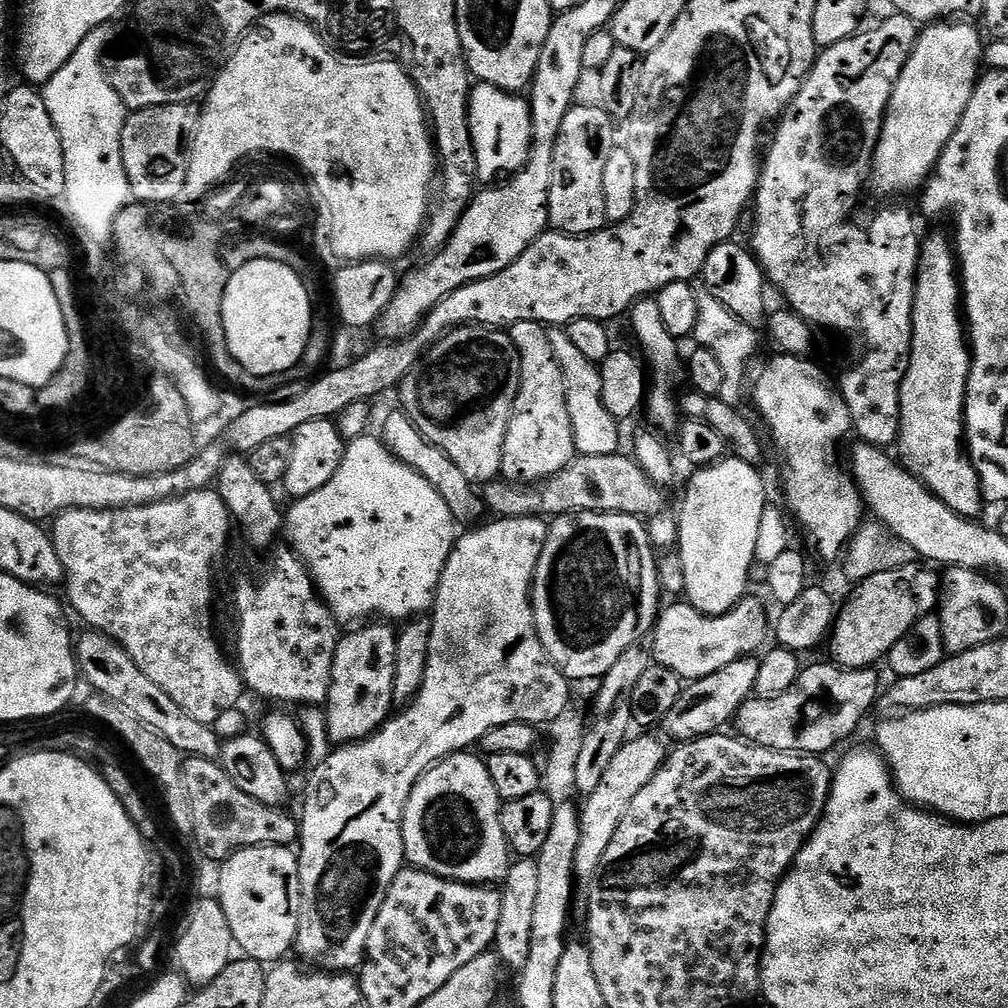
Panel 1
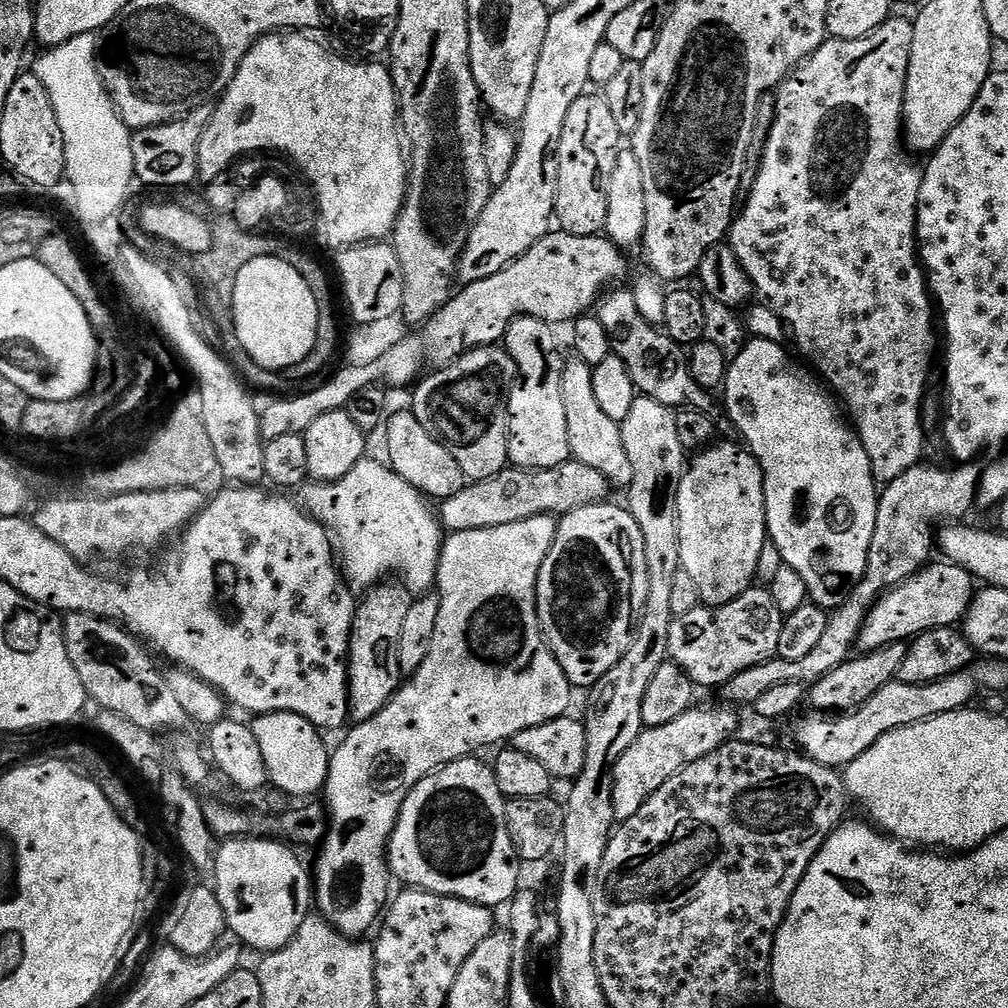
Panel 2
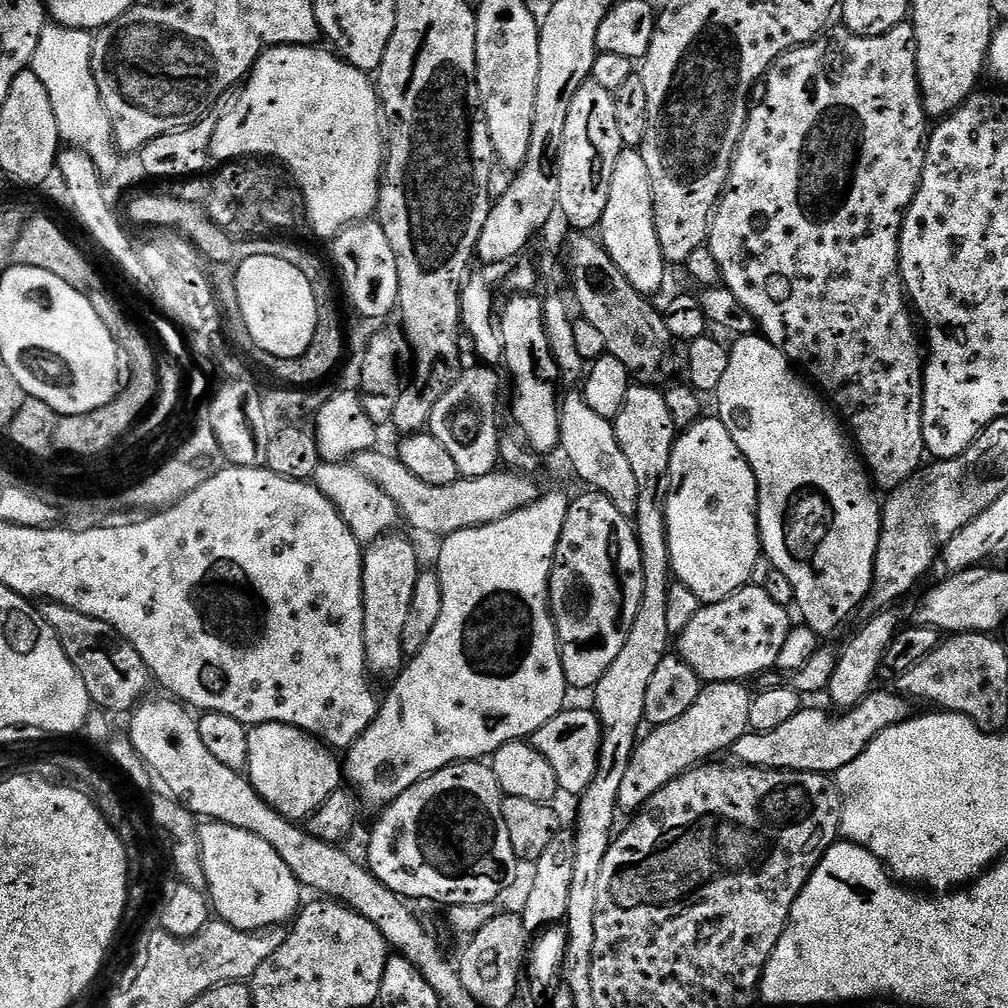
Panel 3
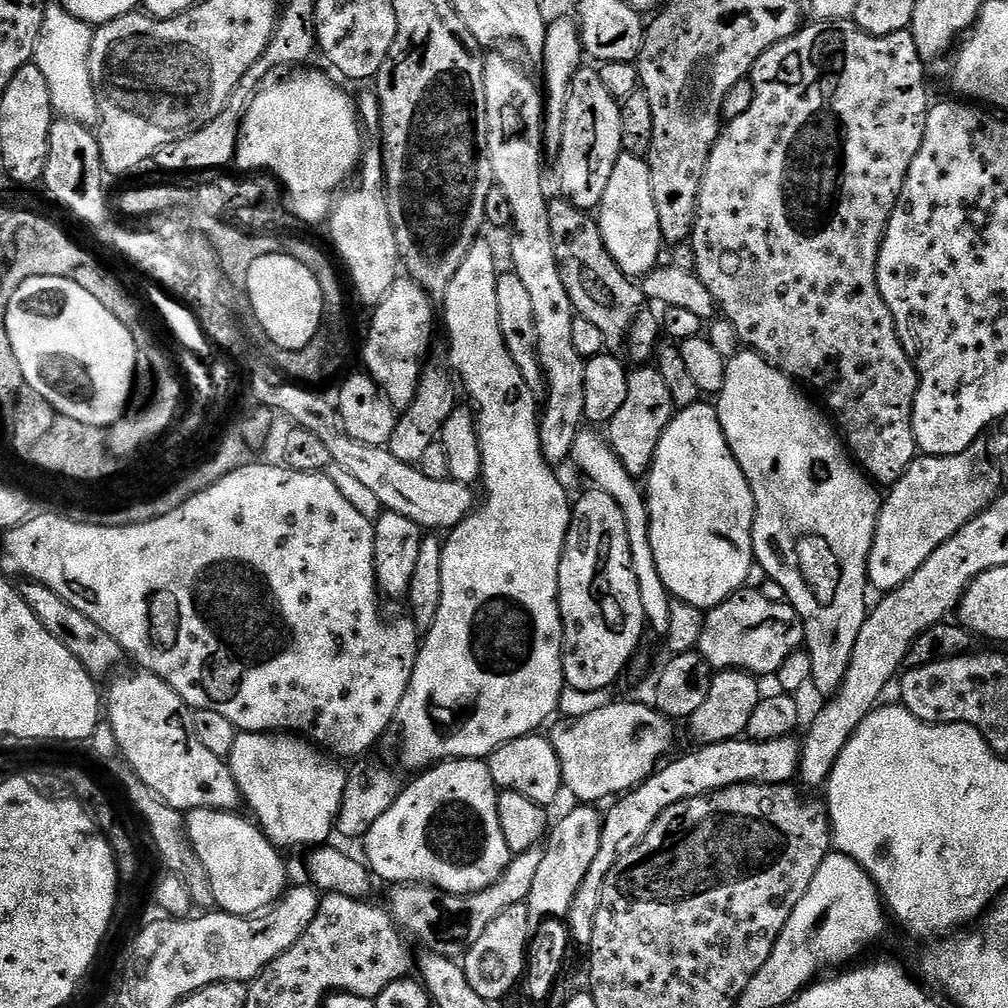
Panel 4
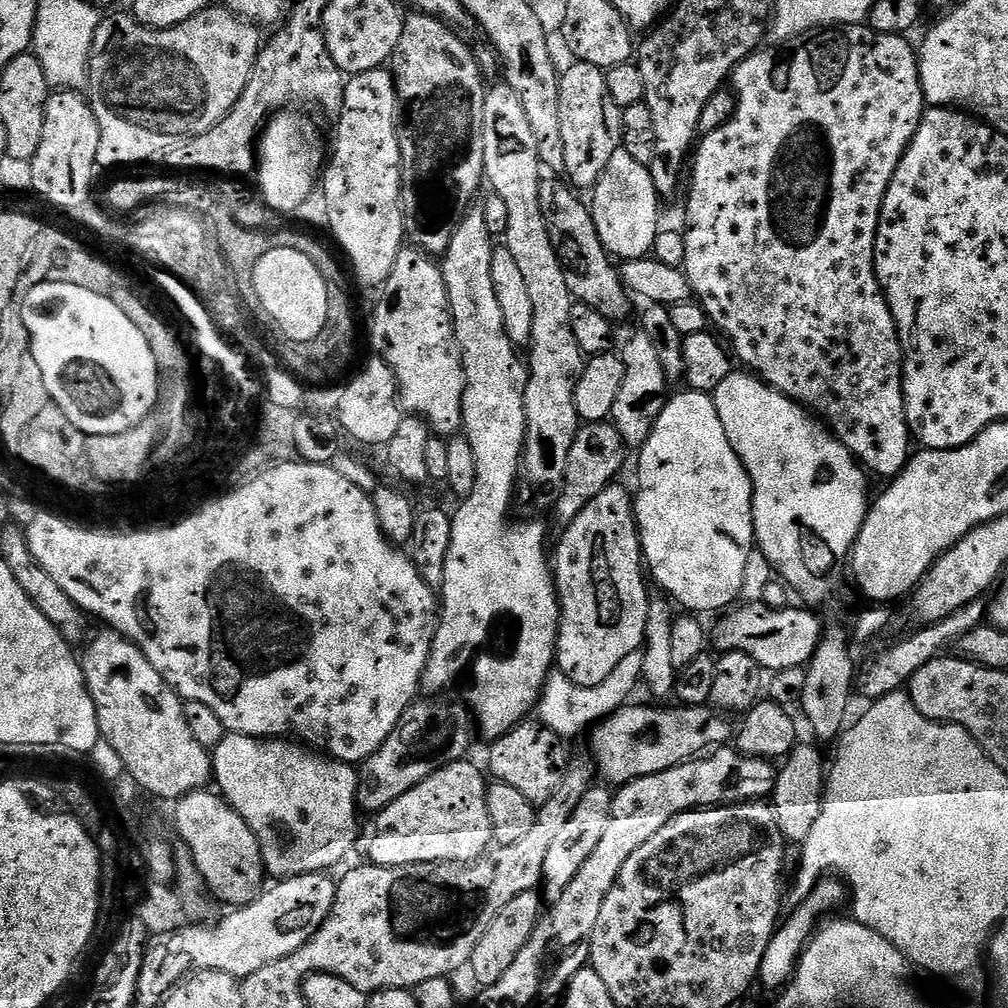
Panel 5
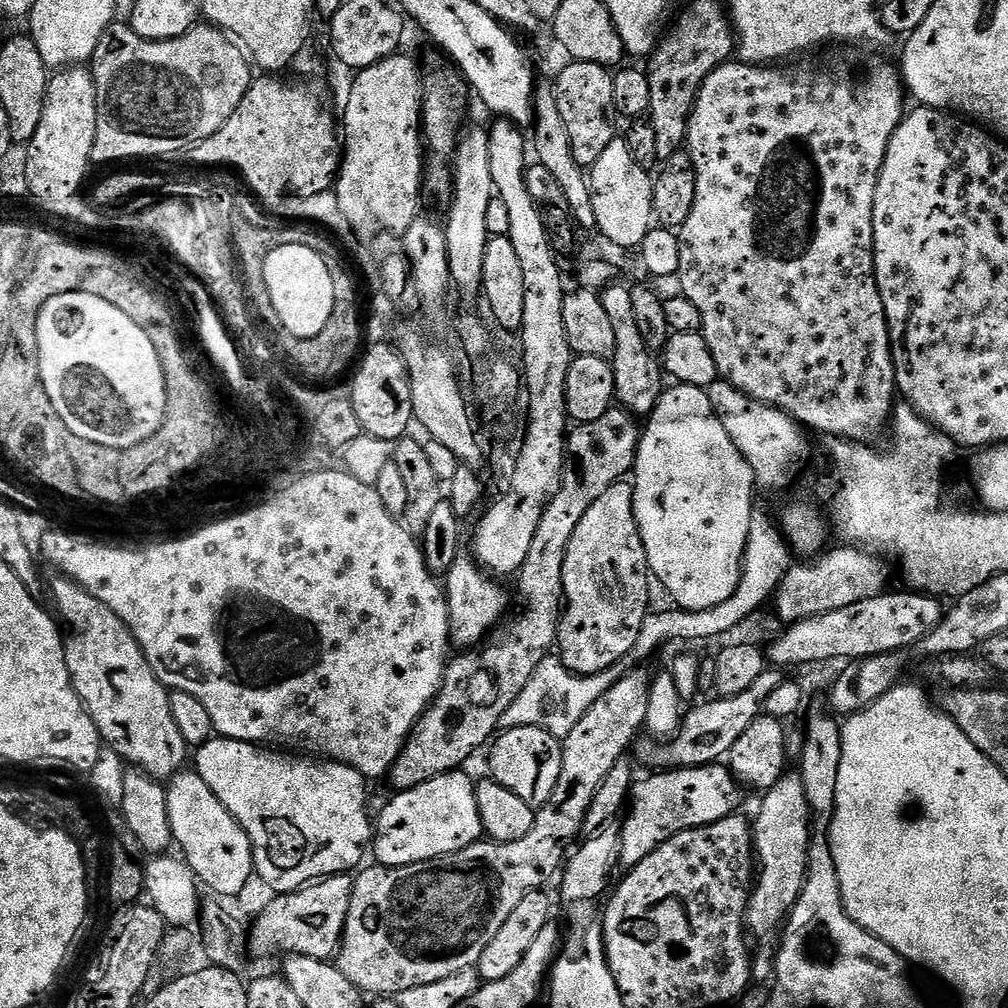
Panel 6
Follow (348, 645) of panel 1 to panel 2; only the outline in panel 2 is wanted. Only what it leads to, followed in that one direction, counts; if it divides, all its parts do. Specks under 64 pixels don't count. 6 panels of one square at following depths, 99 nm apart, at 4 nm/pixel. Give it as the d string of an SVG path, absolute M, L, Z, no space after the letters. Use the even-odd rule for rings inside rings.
M399 582L374 584L359 597L348 651L348 714L353 721L374 718L374 714L382 711L386 702L390 702L392 695L400 689L402 677L398 662L398 642L405 623L406 612L410 610L413 601L413 593Z

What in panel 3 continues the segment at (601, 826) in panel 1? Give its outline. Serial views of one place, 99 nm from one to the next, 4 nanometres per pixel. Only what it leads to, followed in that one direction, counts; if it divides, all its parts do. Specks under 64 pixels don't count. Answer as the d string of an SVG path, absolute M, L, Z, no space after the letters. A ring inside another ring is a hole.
M739 680L730 682L705 683L694 706L685 710L674 722L655 725L652 732L645 731L642 739L632 752L618 790L617 809L621 813L635 814L645 802L654 798L670 782L674 782L690 769L711 761L719 752L727 753L750 730L750 706L754 695L747 683ZM645 735L645 736L644 736Z

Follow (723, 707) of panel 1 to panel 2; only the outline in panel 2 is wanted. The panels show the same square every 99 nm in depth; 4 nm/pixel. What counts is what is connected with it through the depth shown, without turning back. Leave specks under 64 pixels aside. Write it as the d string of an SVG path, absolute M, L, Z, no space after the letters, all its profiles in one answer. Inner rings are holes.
M921 462L885 485L879 495L878 517L866 558L866 571L861 582L847 596L846 602L831 611L825 633L817 645L803 658L786 660L776 657L736 674L722 686L721 697L727 703L740 708L746 704L752 706L771 686L787 681L813 684L830 670L844 664L855 647L857 634L860 633L866 614L880 596L929 563L931 556L928 555L932 548L934 552L932 524L940 526L945 522L963 521L964 515L976 508L976 494L982 472L974 465L972 462L960 462L955 465L957 468L931 468L928 462Z

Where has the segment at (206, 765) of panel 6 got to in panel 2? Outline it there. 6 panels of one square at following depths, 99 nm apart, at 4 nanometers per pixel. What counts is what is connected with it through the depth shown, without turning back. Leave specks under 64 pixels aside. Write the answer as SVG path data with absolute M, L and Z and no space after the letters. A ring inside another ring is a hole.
M271 712L265 716L256 716L253 721L251 721L250 727L252 729L252 733L254 734L254 738L258 738L258 746L262 750L262 762L266 762L266 770L268 771L268 779L271 787L276 787L278 791L285 792L288 796L308 796L304 798L315 797L312 795L314 795L315 792L317 795L317 793L323 789L326 778L328 777L328 762L330 759L330 748L327 748L327 746L324 745L324 740L320 737L323 736L321 729L315 728L306 718L302 718L298 714L290 714L289 712Z

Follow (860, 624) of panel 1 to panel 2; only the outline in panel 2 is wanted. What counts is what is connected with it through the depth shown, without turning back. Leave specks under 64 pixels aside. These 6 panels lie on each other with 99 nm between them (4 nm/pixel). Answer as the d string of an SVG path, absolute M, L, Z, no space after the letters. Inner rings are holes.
M951 562L939 563L925 564L919 572L880 596L866 614L857 634L854 647L857 653L867 654L882 646L902 644L911 641L913 636L921 636L926 630L950 628L963 621L978 591L977 585L962 566Z

